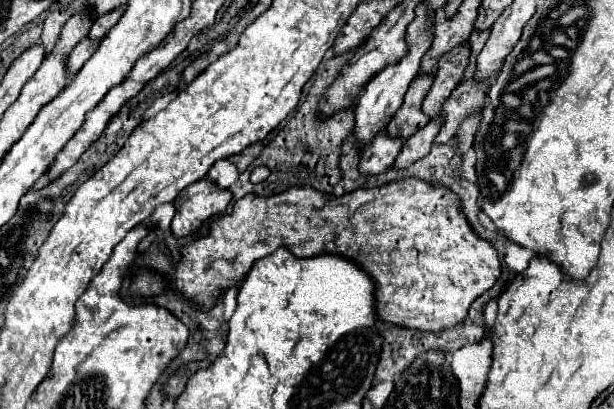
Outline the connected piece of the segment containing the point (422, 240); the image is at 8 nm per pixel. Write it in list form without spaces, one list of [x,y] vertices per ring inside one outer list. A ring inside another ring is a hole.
[[[403,179],[383,187],[357,189],[345,193],[343,197],[333,197],[329,193],[315,191],[313,187],[291,187],[271,197],[245,195],[235,203],[231,215],[223,215],[221,219],[213,221],[209,235],[195,239],[181,249],[183,261],[177,265],[169,281],[163,275],[141,271],[131,283],[131,293],[151,297],[161,293],[165,285],[171,285],[195,305],[209,309],[211,303],[215,303],[215,297],[231,285],[237,285],[257,259],[271,255],[283,245],[287,245],[297,257],[339,253],[353,259],[377,283],[377,315],[381,315],[383,321],[391,321],[399,327],[421,331],[437,333],[447,327],[461,325],[467,319],[471,303],[489,291],[501,277],[497,249],[491,245],[491,241],[481,239],[467,223],[467,217],[461,209],[461,199],[453,191],[447,191],[447,187],[435,187],[435,183],[423,183],[423,179]]]

